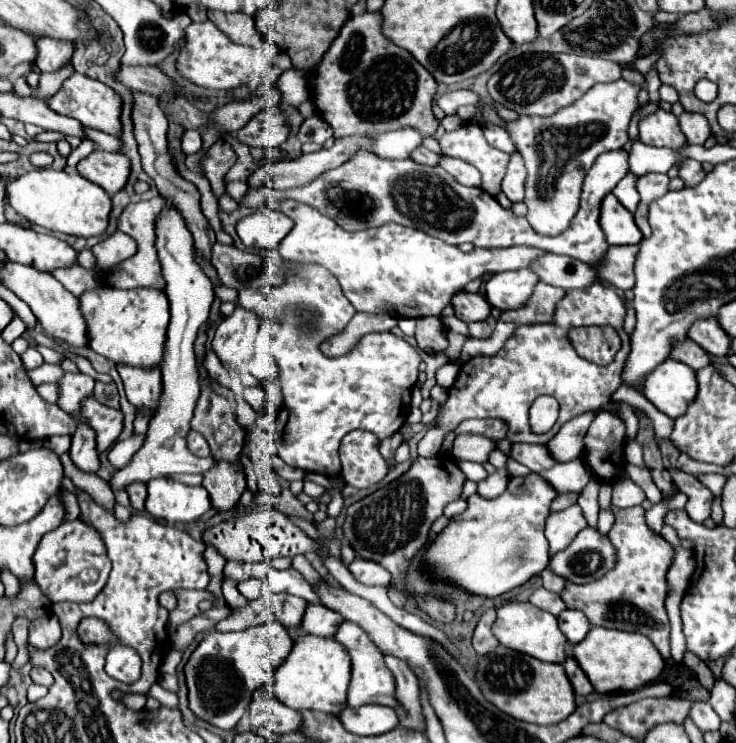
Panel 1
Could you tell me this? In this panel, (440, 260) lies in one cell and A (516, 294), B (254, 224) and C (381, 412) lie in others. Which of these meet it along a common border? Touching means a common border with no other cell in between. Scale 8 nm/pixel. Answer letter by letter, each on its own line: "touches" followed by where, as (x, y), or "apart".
A: touches (508, 270)
B: touches (285, 215)
C: touches (333, 277)

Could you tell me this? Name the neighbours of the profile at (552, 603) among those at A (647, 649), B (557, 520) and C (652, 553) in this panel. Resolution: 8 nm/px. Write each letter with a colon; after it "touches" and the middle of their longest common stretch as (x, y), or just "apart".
A: apart
B: apart
C: touches (562, 600)

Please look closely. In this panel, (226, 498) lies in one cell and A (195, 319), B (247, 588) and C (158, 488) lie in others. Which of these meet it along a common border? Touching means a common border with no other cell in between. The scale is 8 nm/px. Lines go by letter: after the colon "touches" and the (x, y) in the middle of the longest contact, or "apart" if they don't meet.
A: touches (209, 469)
B: apart
C: touches (208, 495)

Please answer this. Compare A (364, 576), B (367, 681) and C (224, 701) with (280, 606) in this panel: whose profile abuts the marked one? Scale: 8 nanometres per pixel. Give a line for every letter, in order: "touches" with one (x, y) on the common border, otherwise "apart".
A: apart
B: apart
C: touches (280, 623)

